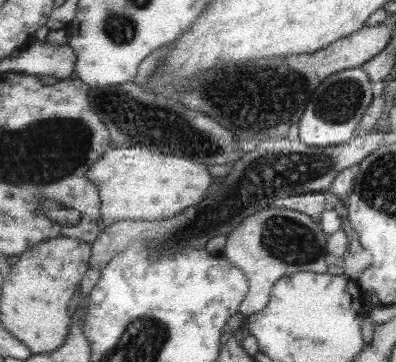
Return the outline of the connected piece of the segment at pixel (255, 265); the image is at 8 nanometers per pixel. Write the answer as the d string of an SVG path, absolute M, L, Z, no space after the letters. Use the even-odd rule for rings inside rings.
M266 208L260 210L248 218L244 218L238 228L228 236L225 243L224 256L234 262L237 268L242 270L245 278L249 281L249 291L237 312L251 317L260 312L266 304L269 303L272 295L272 286L277 280L285 278L288 275L294 275L296 272L316 272L326 273L326 249L328 248L327 235L321 230L321 225L306 216L305 213L294 212L286 208Z

